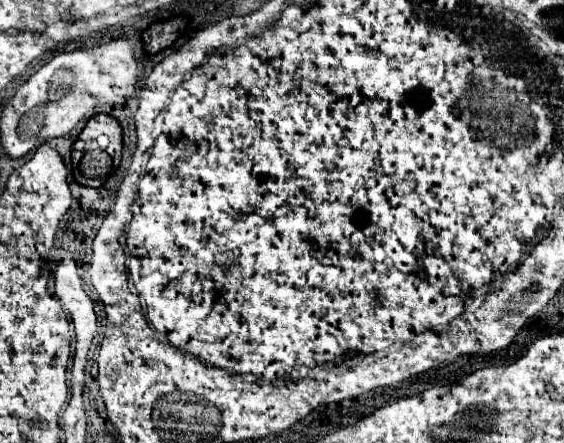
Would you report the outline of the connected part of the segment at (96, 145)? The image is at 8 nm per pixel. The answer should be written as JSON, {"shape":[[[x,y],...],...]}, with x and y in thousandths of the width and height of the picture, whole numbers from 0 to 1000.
{"shape":[[[167,260],[138,314],[149,323],[149,341],[181,336],[199,354],[199,377],[209,377],[216,350],[216,287],[195,260]]]}

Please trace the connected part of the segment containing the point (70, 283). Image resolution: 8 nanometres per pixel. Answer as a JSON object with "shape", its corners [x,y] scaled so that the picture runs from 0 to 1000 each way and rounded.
{"shape":[[[106,589],[96,625],[99,625],[99,666],[110,693],[124,707],[135,743],[135,801],[124,842],[124,865],[135,874],[135,865],[142,869],[149,856],[152,797],[163,779],[163,761],[170,747],[170,711],[167,711],[163,675],[145,657],[138,598],[131,589]]]}

